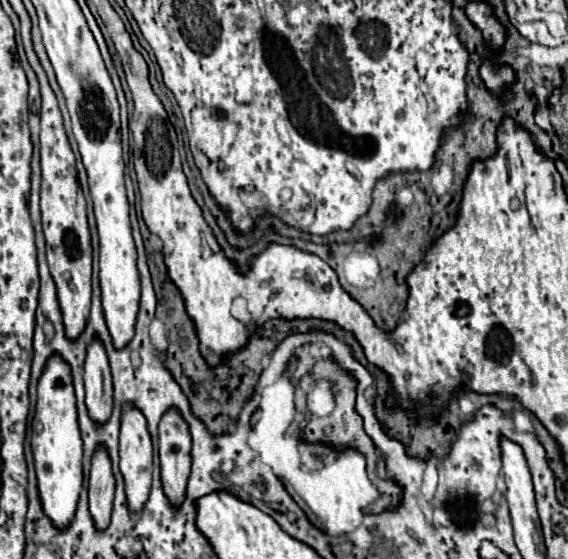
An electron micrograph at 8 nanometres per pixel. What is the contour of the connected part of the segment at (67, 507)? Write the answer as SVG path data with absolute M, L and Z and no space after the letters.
M53 354L47 360L45 370L39 378L35 418L41 422L41 432L33 436L33 454L35 454L35 470L39 480L39 496L41 496L43 512L53 520L57 528L65 528L75 516L75 508L81 492L83 440L77 424L71 366L59 354Z

